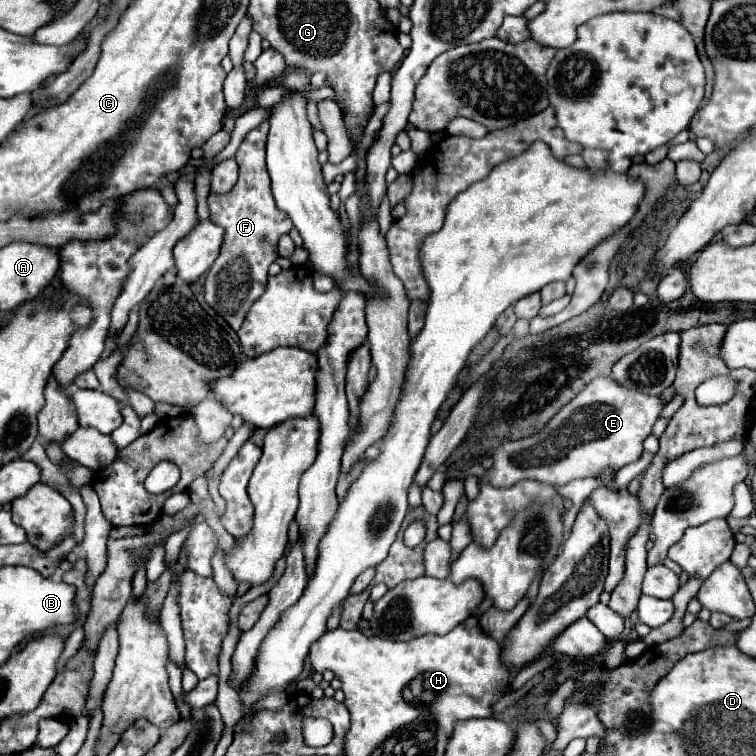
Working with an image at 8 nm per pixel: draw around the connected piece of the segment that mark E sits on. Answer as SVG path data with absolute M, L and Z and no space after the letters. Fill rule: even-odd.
M599 376L565 404L547 422L545 430L521 440L503 442L493 454L493 468L483 478L493 486L513 486L525 478L563 486L577 478L597 478L603 472L619 470L641 458L643 440L651 434L661 410L663 402L659 396L625 390L613 378Z

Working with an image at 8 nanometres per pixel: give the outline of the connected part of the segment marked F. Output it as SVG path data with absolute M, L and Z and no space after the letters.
M263 122L251 130L237 150L239 180L227 194L209 196L211 222L225 228L225 238L221 252L205 278L205 300L207 304L223 316L233 330L239 330L251 304L261 296L267 282L267 268L275 262L277 240L287 234L293 224L287 214L283 214L271 196L269 174L265 168L265 142L267 142L269 122Z

